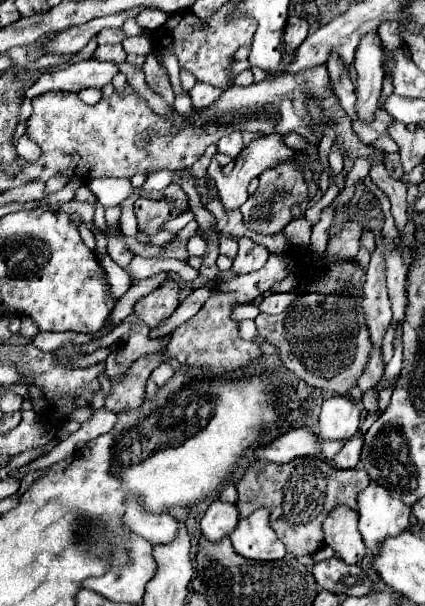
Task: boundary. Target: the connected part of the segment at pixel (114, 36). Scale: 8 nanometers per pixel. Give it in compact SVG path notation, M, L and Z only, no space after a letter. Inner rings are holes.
M107 28L107 30L101 30L97 34L97 42L99 44L119 44L125 38L127 38L127 34L121 28Z

